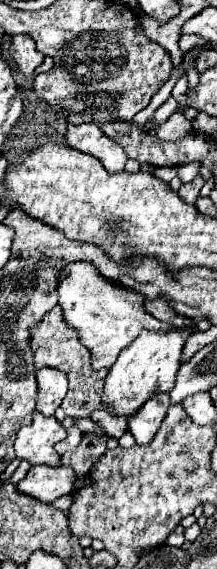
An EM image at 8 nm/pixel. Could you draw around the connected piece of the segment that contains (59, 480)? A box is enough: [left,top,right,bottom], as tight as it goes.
[16,465,92,503]

